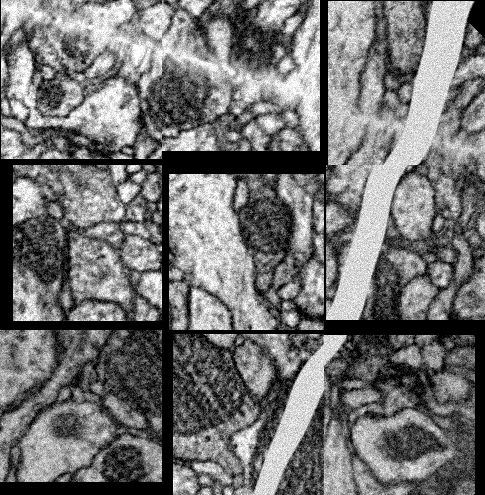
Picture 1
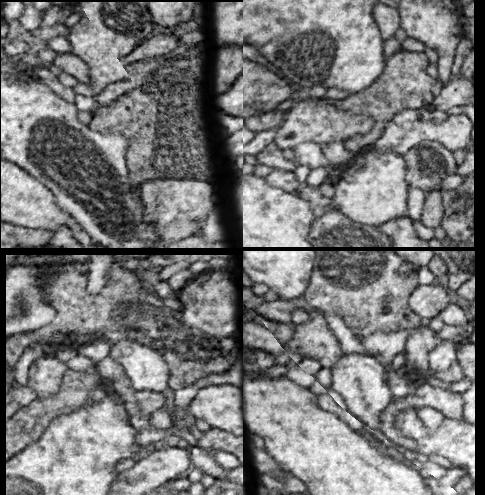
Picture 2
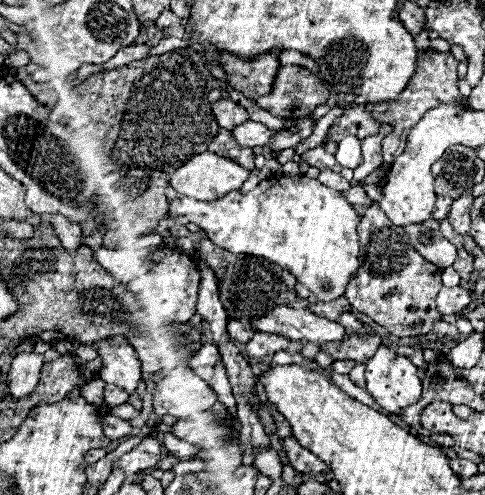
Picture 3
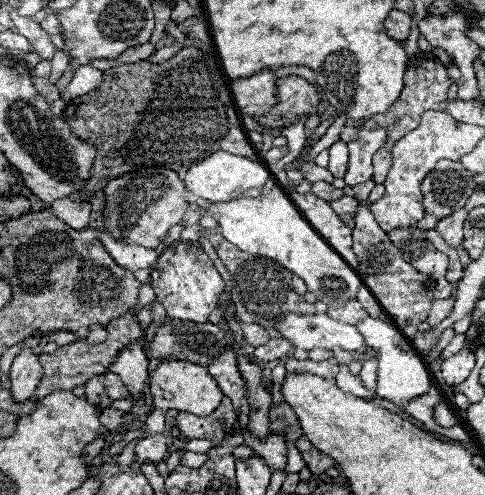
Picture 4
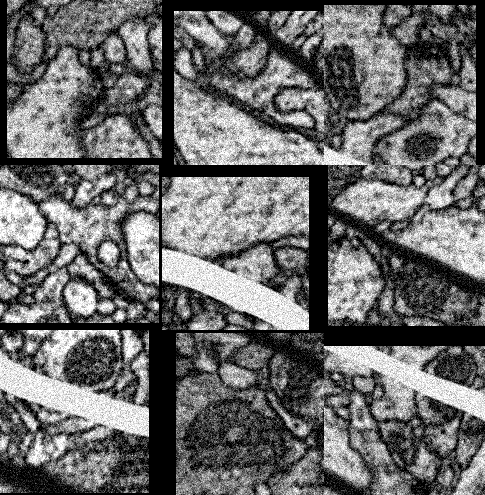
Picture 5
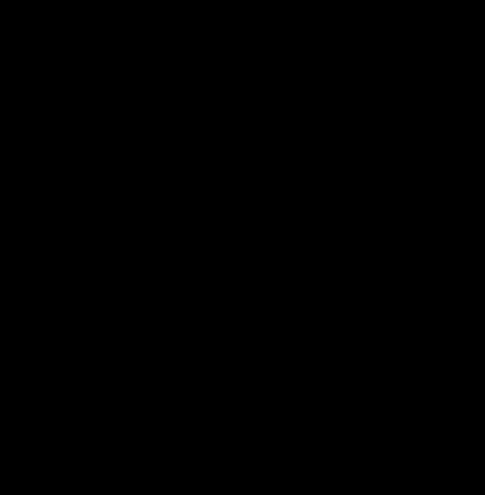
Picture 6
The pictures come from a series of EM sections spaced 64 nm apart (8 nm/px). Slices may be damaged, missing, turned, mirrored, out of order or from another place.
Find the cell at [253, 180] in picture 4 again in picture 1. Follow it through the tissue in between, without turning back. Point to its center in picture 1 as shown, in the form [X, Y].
[210, 323]

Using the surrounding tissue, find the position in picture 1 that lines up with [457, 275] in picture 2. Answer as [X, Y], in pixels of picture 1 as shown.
[125, 13]

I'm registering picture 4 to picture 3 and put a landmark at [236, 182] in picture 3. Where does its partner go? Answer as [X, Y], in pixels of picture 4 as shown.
[249, 181]

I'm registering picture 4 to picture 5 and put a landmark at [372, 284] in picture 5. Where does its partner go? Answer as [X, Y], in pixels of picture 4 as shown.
[213, 288]

